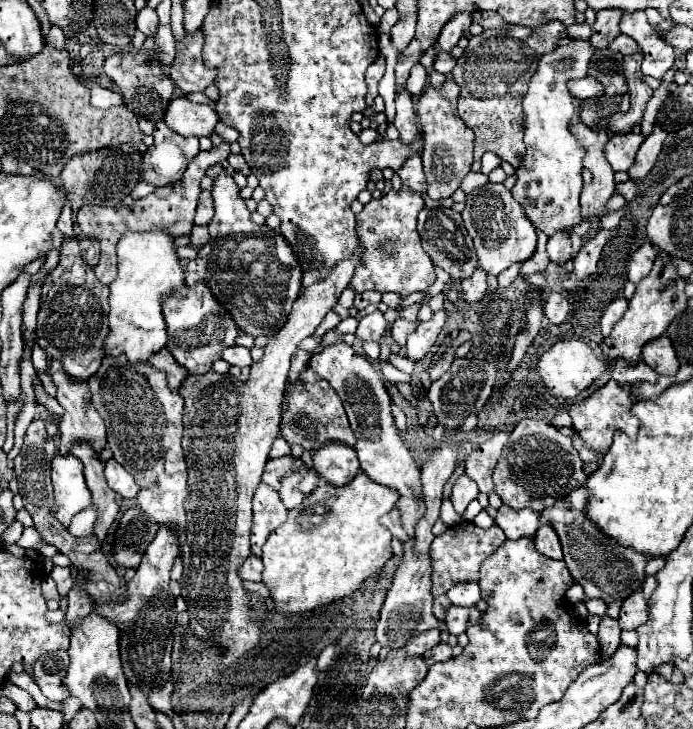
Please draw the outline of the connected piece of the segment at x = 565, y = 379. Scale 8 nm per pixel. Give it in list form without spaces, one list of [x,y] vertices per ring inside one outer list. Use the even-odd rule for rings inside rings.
[[[561,340],[561,342],[553,344],[547,352],[541,354],[537,368],[539,368],[539,374],[541,374],[541,386],[547,388],[547,392],[553,398],[563,398],[565,402],[573,402],[597,378],[601,378],[601,374],[607,370],[607,364],[601,360],[601,354],[593,352],[585,342]]]

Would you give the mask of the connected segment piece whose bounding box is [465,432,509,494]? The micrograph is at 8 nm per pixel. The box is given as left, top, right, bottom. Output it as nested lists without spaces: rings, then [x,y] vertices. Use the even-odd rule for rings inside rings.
[[[493,432],[489,442],[483,442],[479,450],[471,452],[467,459],[467,470],[465,474],[477,482],[479,490],[485,494],[491,494],[495,490],[493,484],[493,468],[499,460],[499,452],[509,440],[509,432]]]

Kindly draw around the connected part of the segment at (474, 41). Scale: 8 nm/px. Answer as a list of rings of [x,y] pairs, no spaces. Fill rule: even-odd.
[[[561,22],[539,26],[535,32],[525,26],[509,26],[509,30],[489,28],[469,40],[469,46],[463,50],[463,56],[457,60],[451,74],[461,86],[459,116],[475,132],[477,162],[487,150],[491,150],[513,168],[521,164],[521,158],[525,156],[525,112],[521,100],[533,72],[537,70],[539,58],[557,48],[559,38],[565,36],[565,28],[567,26],[561,26]],[[525,48],[533,52],[525,52]]]

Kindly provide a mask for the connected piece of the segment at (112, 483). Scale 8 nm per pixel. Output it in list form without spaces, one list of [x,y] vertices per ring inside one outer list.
[[[113,458],[105,462],[105,478],[107,478],[109,488],[111,488],[113,492],[121,494],[121,496],[127,498],[127,500],[135,498],[137,492],[139,492],[139,486],[135,484],[133,476],[131,476],[117,460],[113,460]]]

